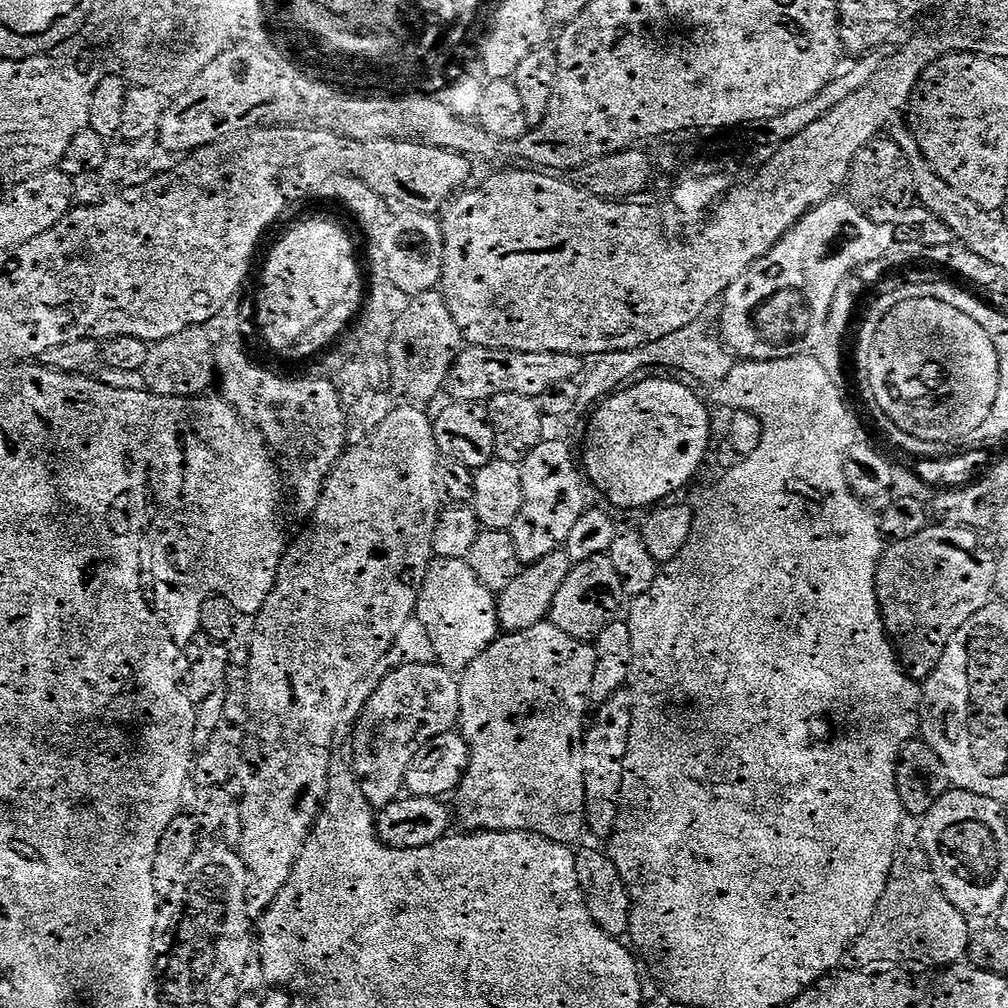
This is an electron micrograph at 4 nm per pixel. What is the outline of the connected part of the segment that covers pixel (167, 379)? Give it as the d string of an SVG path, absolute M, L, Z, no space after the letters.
M201 326L187 328L182 334L174 334L165 340L155 341L146 354L144 377L146 389L159 396L202 396L213 387L217 379L216 349L208 337L209 329Z

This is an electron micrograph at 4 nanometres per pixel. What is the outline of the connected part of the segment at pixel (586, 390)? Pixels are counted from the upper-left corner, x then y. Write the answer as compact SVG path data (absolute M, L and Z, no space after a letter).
M697 322L682 330L674 330L674 334L666 334L666 338L658 338L658 342L650 342L641 348L611 352L599 357L593 363L596 365L593 368L591 365L587 369L583 377L584 384L579 385L580 393L576 399L576 412L582 414L584 411L587 413L595 409L608 397L608 388L616 388L616 384L624 380L624 376L632 376L636 368L648 368L648 364L672 364L672 371L676 368L684 368L684 372L692 372L692 376L700 376L700 380L716 380L716 376L721 376L724 380L726 374L730 374L734 360L723 347L720 348L708 344L708 328L704 322Z

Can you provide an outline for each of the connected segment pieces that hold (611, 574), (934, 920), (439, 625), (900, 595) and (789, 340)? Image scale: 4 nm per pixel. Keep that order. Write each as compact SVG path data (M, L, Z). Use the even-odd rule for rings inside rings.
M607 554L595 556L581 564L573 564L570 574L566 574L566 582L562 582L558 595L554 597L550 623L570 634L570 638L592 642L621 615L624 603L626 597L622 590L622 578L618 578L614 562L610 562Z
M905 814L900 819L894 862L886 890L874 910L874 918L870 918L864 933L848 949L846 960L853 969L872 970L877 966L925 964L928 967L925 969L943 970L959 965L963 961L960 959L969 955L969 917L963 916L938 886L930 858L920 840L921 823L919 816Z
M433 559L422 582L415 619L420 620L430 633L436 663L441 668L453 674L463 674L474 658L478 658L478 654L485 652L501 635L496 601L497 597L478 582L478 574L474 574L463 559Z
M929 526L922 530L922 534L906 538L906 542L885 547L881 555L876 571L876 593L880 613L884 619L884 628L896 649L900 667L911 680L927 680L934 666L938 666L949 638L959 628L966 626L966 622L970 622L970 618L974 618L974 614L978 614L978 610L985 608L993 599L997 557L993 554L991 556L980 545L980 540L981 537L971 528Z
M840 194L822 202L822 206L811 208L762 259L754 262L754 266L750 266L742 278L734 278L732 285L724 291L719 305L723 343L741 361L781 360L815 353L838 286L842 286L842 282L859 268L866 266L866 262L874 262L893 251L897 247L896 231L898 228L895 224L870 222L853 206L851 199Z

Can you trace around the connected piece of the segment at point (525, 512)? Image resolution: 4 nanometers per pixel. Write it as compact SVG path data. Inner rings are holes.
M551 438L540 441L540 445L520 465L520 473L522 474L522 510L510 531L514 538L514 546L518 549L520 563L527 566L546 558L546 554L561 551L567 545L570 530L574 530L578 518L582 518L586 510L586 503L584 504L586 480L578 467L577 457L576 460L572 457L571 446L564 440L551 440Z

